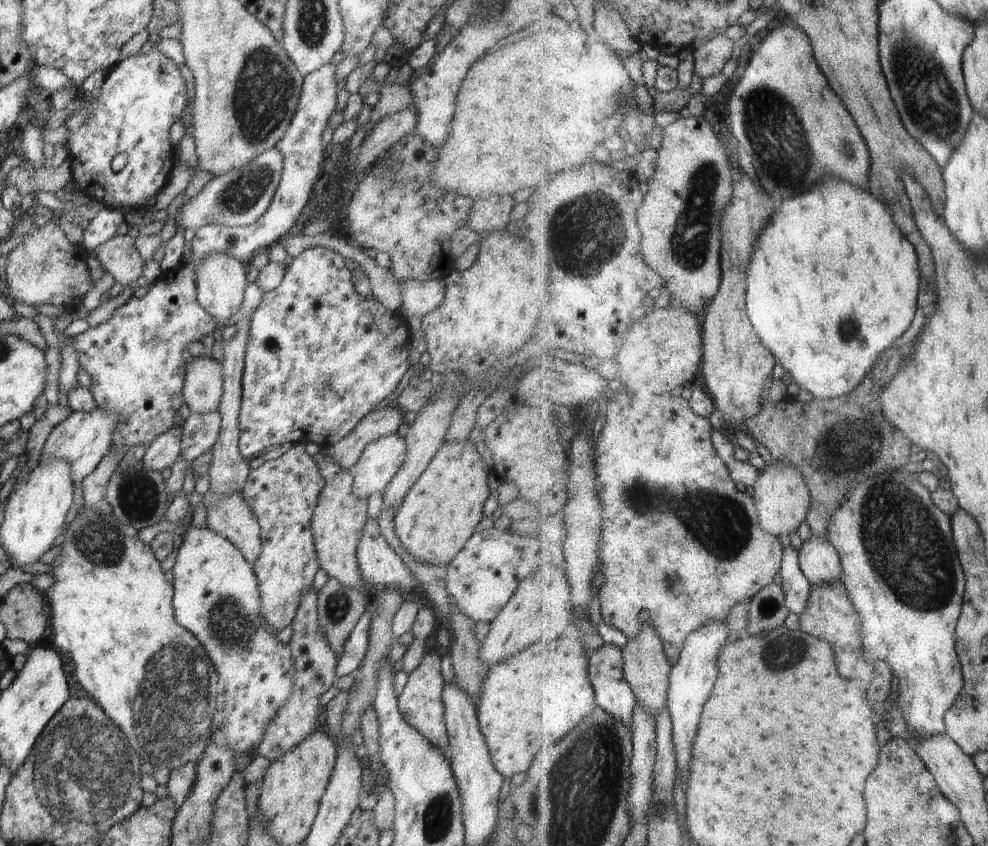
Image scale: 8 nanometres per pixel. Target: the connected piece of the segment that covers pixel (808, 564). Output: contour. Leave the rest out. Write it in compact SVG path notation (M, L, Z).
M816 534L800 549L801 567L812 585L843 580L841 554L833 542Z

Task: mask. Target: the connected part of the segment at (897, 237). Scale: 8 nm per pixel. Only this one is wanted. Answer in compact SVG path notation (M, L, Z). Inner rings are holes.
M828 176L828 180L822 180L812 192L794 196L792 200L786 200L786 204L780 208L780 214L774 218L774 222L768 226L768 232L760 236L760 248L756 248L756 260L752 260L752 280L748 288L748 310L752 316L752 322L756 326L756 332L760 334L762 342L770 346L770 350L782 360L782 364L792 372L792 376L798 380L802 389L810 390L814 398L835 399L836 397L850 396L870 374L874 364L878 362L880 354L888 350L900 336L904 336L918 314L918 298L922 290L922 270L918 264L918 252L914 244L904 236L900 226L894 220L895 212L882 200L878 200L872 192L864 192L850 184L848 180Z

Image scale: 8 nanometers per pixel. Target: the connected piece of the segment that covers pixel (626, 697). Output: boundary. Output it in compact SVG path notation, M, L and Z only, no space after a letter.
M606 643L601 649L592 652L590 659L598 704L623 723L631 725L639 700L625 675L623 648Z

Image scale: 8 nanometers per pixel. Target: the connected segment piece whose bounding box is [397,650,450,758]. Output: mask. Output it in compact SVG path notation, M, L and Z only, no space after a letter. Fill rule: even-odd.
M438 650L426 651L422 657L422 662L416 670L408 673L408 680L402 693L397 697L397 707L403 716L403 719L415 728L429 743L435 744L442 749L447 758L450 756L449 740L444 720L444 705L441 697L443 684L440 670L440 662L442 653Z

